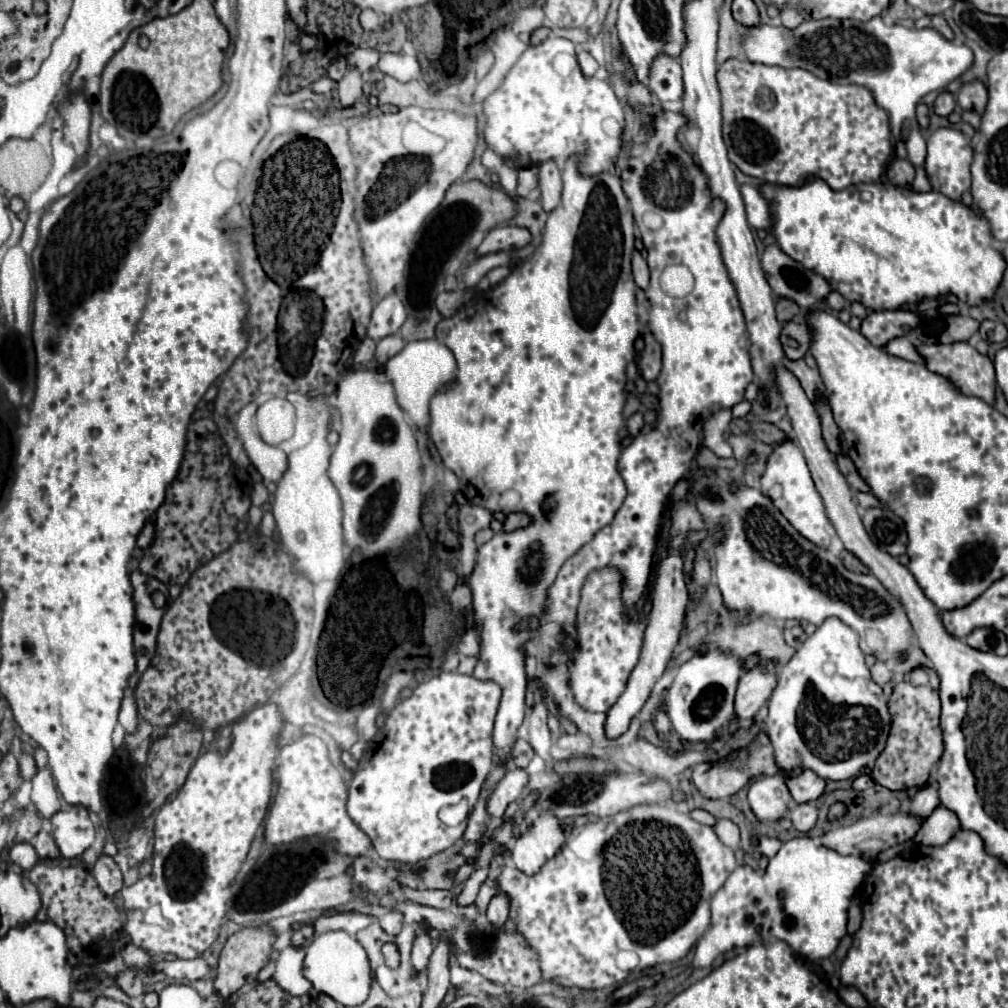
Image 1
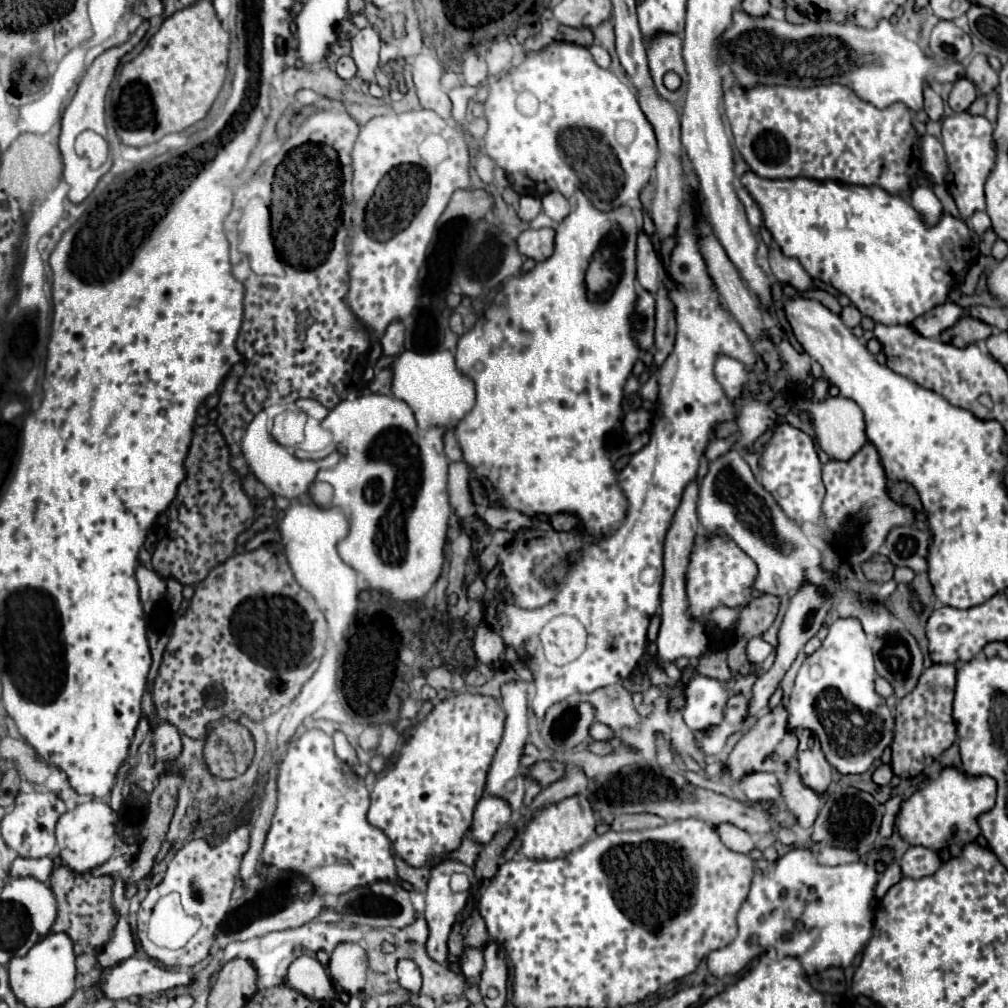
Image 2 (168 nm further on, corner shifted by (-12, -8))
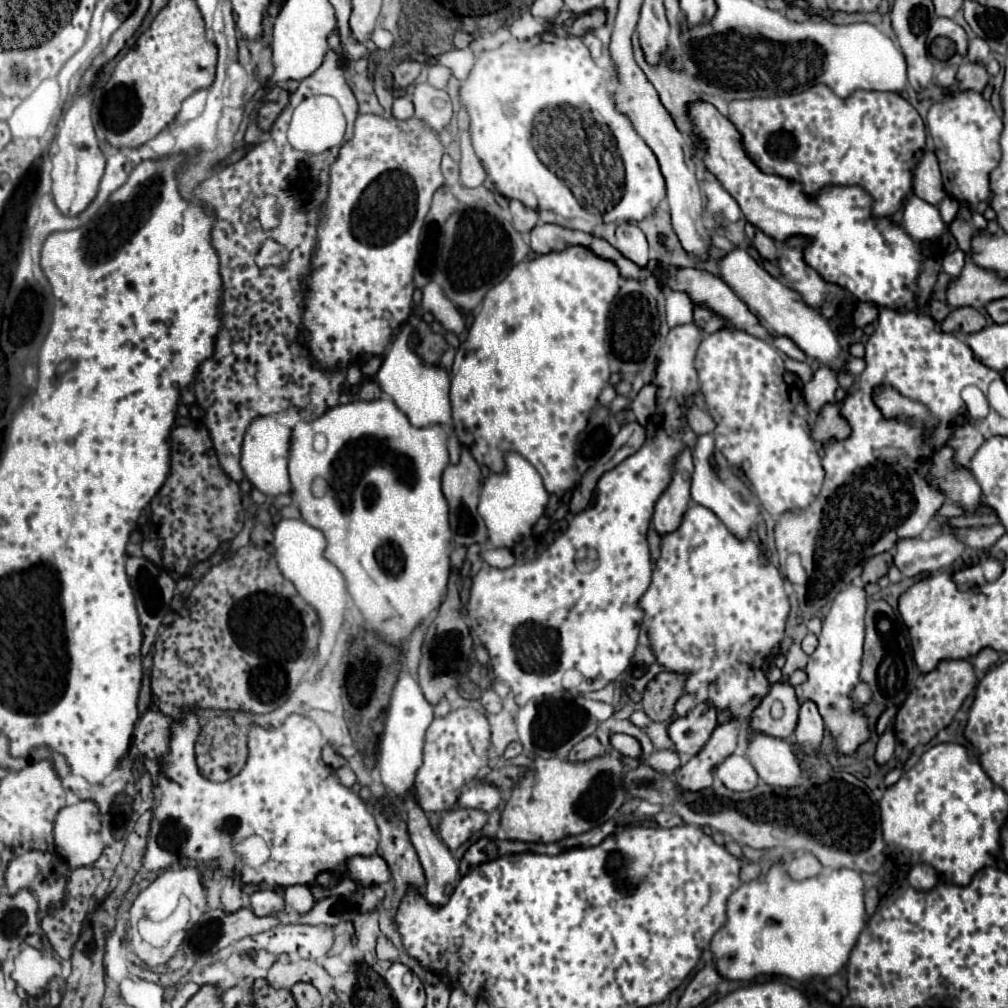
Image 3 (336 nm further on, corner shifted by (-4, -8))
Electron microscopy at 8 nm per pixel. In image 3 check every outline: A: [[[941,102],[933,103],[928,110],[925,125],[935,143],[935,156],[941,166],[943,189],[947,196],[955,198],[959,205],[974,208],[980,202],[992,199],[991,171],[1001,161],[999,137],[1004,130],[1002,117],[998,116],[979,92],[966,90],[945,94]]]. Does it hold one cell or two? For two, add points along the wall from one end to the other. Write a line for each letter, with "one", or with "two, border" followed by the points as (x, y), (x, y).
A: one

